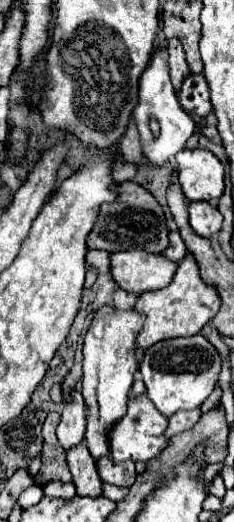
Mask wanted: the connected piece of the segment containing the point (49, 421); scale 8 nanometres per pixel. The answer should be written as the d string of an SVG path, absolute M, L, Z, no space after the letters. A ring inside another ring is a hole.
M51 411L43 423L43 451L41 451L41 469L35 475L37 485L51 481L71 481L71 471L65 461L65 449L59 445L55 429L59 425L59 413Z

